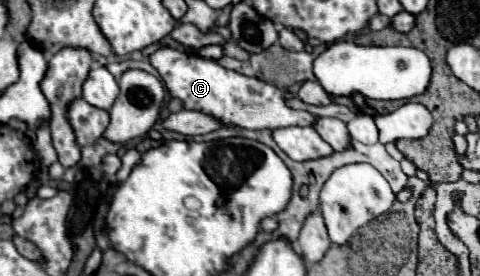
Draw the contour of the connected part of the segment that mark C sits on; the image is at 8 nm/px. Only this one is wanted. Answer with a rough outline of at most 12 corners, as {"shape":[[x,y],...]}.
{"shape":[[160,47],[170,97],[226,127],[314,125],[282,91],[214,59]]}

